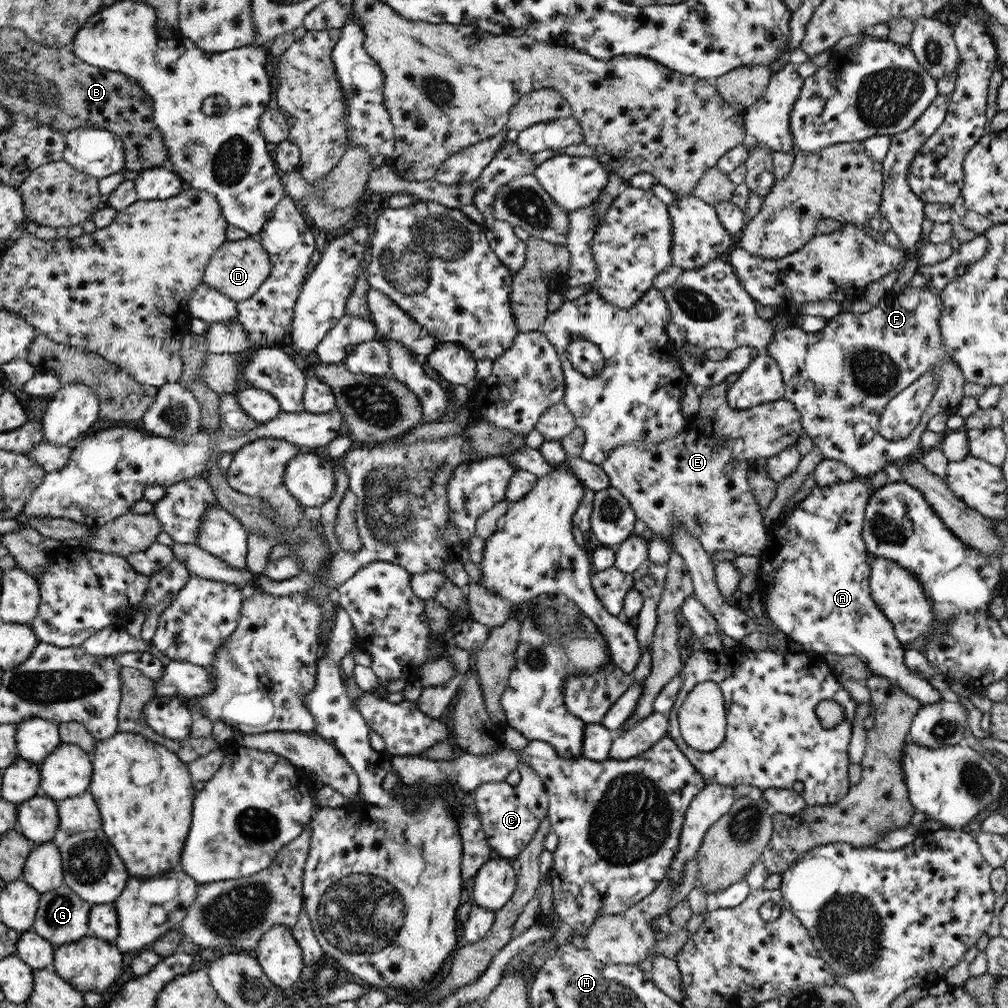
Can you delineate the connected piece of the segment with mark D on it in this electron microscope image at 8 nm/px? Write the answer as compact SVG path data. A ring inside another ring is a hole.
M257 237L228 240L213 254L212 260L206 265L203 282L239 303L252 297L269 278L271 272L272 260L269 258L269 252Z

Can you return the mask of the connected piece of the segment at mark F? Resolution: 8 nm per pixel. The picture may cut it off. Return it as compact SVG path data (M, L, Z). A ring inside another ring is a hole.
M906 287L900 295L892 293L864 313L841 312L829 319L820 332L804 332L797 323L788 328L774 330L772 342L765 352L776 360L784 380L784 399L794 404L801 419L802 435L808 436L824 459L840 462L856 477L867 479L883 470L890 461L907 457L921 447L922 434L928 422L938 413L952 415L964 398L965 378L946 353L942 331L942 293L934 287ZM922 374L938 374L938 385L930 404L912 433L902 440L887 440L878 433L879 419L884 407L899 392L916 382Z

